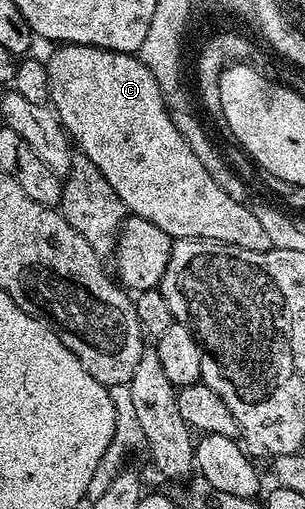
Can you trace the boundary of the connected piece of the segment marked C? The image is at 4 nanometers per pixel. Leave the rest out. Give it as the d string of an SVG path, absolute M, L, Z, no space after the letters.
M68 43L59 45L54 48L51 59L46 60L47 72L49 73L49 85L51 86L51 102L50 106L54 108L55 114L58 115L63 128L67 132L70 142L76 148L80 147L80 151L84 158L89 162L97 165L97 169L105 181L109 181L109 185L113 185L113 193L117 193L117 197L121 197L124 208L131 215L141 217L145 221L153 221L153 225L157 225L157 229L164 231L166 235L170 235L172 240L177 239L212 239L214 243L228 243L229 245L237 245L241 249L253 249L254 251L269 251L272 248L270 241L270 233L268 224L263 224L253 212L247 203L238 203L233 201L233 197L229 197L229 193L225 193L225 189L221 189L221 185L217 185L217 181L213 181L213 177L209 177L209 173L205 169L205 165L201 165L201 161L197 157L197 153L193 153L193 149L189 149L189 141L185 141L185 137L181 137L181 133L177 129L172 112L167 112L167 103L165 93L157 85L157 81L153 77L153 73L149 73L149 69L134 54L126 51L107 51L104 47L85 47L77 43Z

